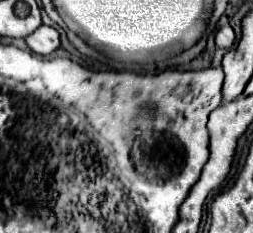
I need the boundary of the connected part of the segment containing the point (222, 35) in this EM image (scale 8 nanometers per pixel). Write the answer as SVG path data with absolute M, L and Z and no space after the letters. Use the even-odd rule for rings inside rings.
M223 25L215 35L215 45L221 49L229 49L233 45L233 41L235 41L235 33L233 33L231 25Z

